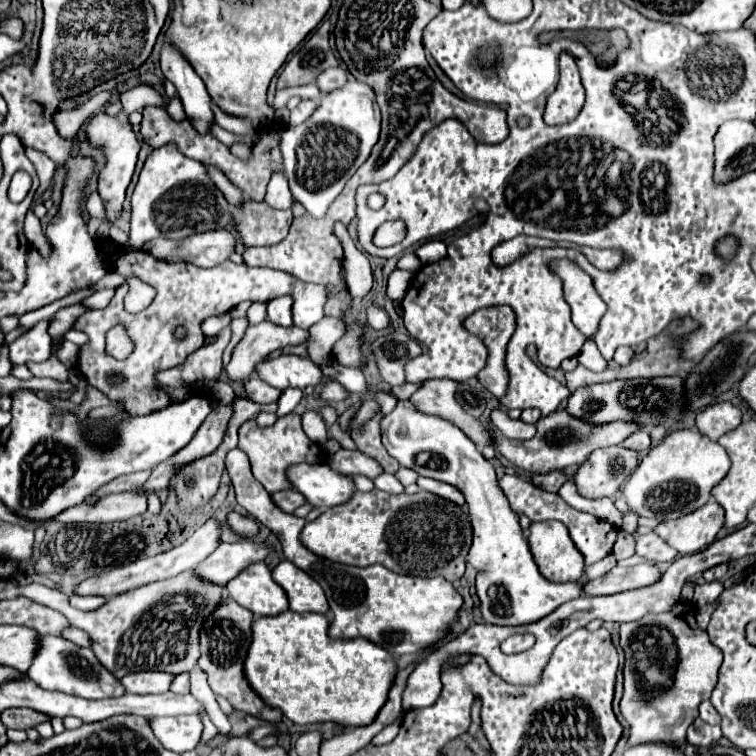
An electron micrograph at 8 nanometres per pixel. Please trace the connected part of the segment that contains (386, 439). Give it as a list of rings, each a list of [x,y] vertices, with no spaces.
[[[398,401],[396,409],[382,419],[382,443],[402,467],[414,469],[422,477],[454,485],[464,495],[474,531],[468,563],[478,571],[476,595],[486,623],[534,623],[562,603],[584,595],[582,585],[586,585],[586,581],[582,579],[576,583],[550,583],[540,575],[518,523],[518,515],[510,509],[502,489],[498,489],[494,465],[484,459],[478,447],[456,425],[420,413],[410,401]]]

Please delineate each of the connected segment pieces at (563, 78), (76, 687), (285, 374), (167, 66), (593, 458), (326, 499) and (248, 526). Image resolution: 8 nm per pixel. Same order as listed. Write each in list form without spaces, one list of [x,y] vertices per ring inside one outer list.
[[[568,53],[560,55],[560,81],[556,91],[546,101],[544,121],[548,125],[562,125],[572,121],[584,105],[584,87],[574,59]]]
[[[42,635],[42,641],[38,641],[38,653],[34,655],[34,661],[26,671],[26,675],[34,679],[34,683],[42,685],[44,689],[64,691],[84,699],[120,697],[120,681],[98,663],[92,649],[90,647],[80,649],[76,643],[66,641],[64,637]]]
[[[280,355],[276,359],[266,359],[256,365],[256,375],[276,389],[318,385],[322,381],[322,371],[308,357],[300,355]]]
[[[168,43],[162,47],[160,65],[164,77],[174,83],[190,125],[196,129],[196,133],[208,135],[210,127],[214,125],[214,113],[212,99],[204,87],[204,81],[196,75],[180,51]]]
[[[624,445],[596,449],[576,471],[578,493],[588,499],[616,497],[620,485],[638,467],[638,453]]]
[[[290,465],[290,469],[286,469],[286,479],[298,493],[306,497],[310,505],[322,509],[330,509],[348,501],[356,491],[350,477],[332,471],[328,465]]]
[[[230,513],[230,515],[228,515],[228,523],[230,523],[230,527],[232,527],[238,535],[248,535],[248,537],[252,537],[252,535],[258,533],[258,525],[256,525],[252,519],[242,517],[242,515],[238,515],[238,513]]]

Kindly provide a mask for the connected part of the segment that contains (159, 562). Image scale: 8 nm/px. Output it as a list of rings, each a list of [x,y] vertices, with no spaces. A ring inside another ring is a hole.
[[[208,519],[188,541],[184,541],[182,545],[166,551],[166,553],[160,553],[160,555],[154,555],[154,557],[148,557],[148,559],[138,559],[126,567],[118,567],[118,569],[112,569],[112,571],[106,571],[106,573],[100,573],[100,575],[94,575],[94,577],[88,577],[84,581],[80,581],[78,585],[74,585],[74,593],[76,595],[102,595],[106,599],[112,599],[116,595],[122,595],[130,589],[136,589],[136,587],[142,587],[142,585],[148,585],[152,581],[162,581],[162,579],[168,579],[168,577],[176,577],[178,573],[184,573],[192,567],[196,567],[202,559],[206,559],[222,541],[220,541],[220,535],[222,535],[222,523],[218,523],[216,519]]]

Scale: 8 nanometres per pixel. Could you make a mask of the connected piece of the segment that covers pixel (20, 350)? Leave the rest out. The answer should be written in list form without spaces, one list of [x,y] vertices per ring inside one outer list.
[[[50,317],[32,325],[10,345],[10,359],[14,365],[26,361],[44,361],[51,355],[51,338],[48,334]]]

